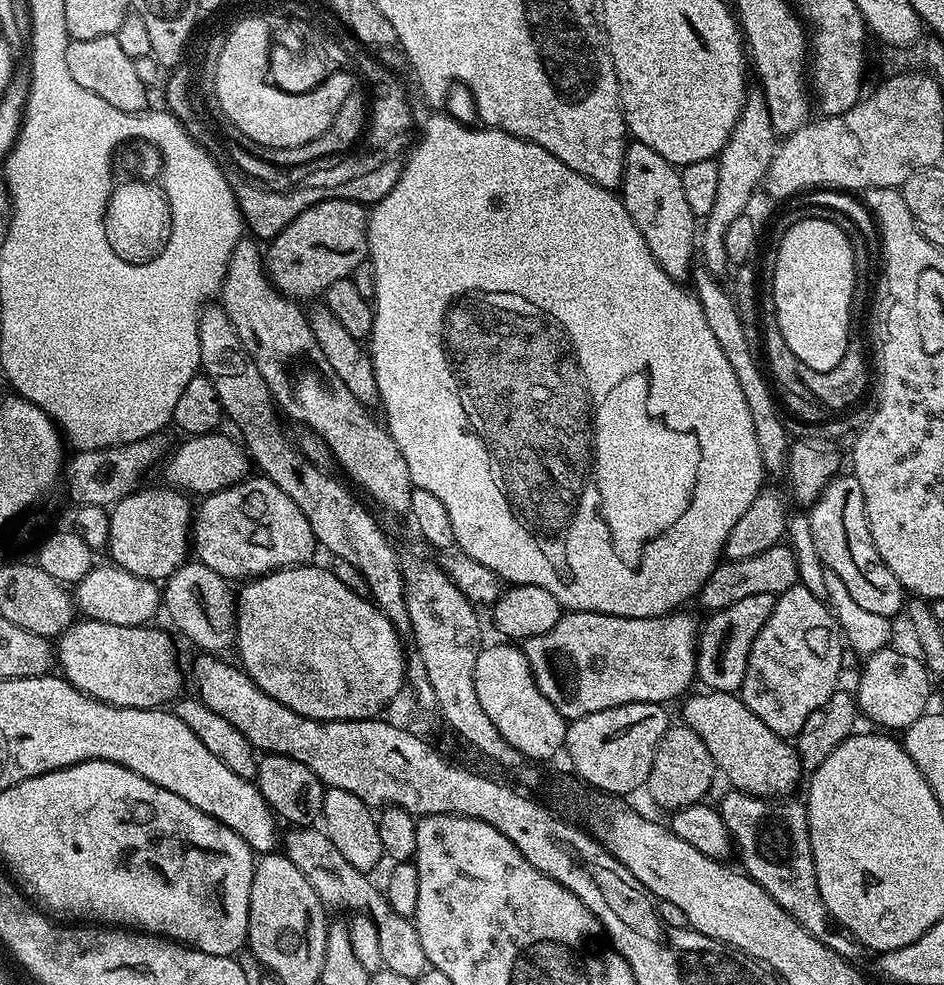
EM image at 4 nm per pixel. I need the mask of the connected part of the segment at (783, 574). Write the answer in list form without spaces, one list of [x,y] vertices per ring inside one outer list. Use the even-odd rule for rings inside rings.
[[[783,543],[774,545],[770,550],[762,550],[762,554],[754,554],[754,558],[728,560],[716,565],[704,585],[700,587],[698,603],[708,608],[709,613],[721,612],[726,606],[734,606],[734,602],[742,602],[742,598],[750,598],[750,594],[770,594],[779,596],[781,592],[790,590],[799,581],[799,568],[791,547]]]

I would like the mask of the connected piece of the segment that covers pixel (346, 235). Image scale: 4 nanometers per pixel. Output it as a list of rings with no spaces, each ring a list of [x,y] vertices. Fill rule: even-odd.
[[[323,200],[310,210],[302,210],[286,230],[278,233],[266,248],[266,267],[279,292],[297,301],[305,302],[311,296],[319,297],[334,282],[349,279],[356,267],[368,256],[369,209],[359,200]]]

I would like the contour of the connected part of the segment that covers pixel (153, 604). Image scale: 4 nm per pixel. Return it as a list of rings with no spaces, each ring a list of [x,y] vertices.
[[[111,562],[93,566],[90,574],[74,585],[74,603],[81,617],[97,620],[110,626],[151,625],[162,608],[162,588],[155,580],[146,580],[117,568]]]

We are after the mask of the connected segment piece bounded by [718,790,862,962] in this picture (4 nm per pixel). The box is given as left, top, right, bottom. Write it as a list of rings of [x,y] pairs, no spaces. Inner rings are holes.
[[[728,790],[728,793],[724,796],[724,801],[718,804],[718,811],[720,817],[726,822],[726,826],[730,830],[732,835],[732,843],[738,849],[738,856],[740,852],[740,860],[744,865],[742,865],[743,871],[753,880],[758,882],[758,886],[765,888],[767,892],[774,898],[774,902],[778,902],[778,906],[782,906],[782,910],[786,910],[791,914],[794,919],[799,922],[807,932],[814,934],[814,938],[818,938],[818,942],[822,942],[826,946],[830,946],[830,950],[834,950],[838,955],[844,960],[850,960],[853,962],[859,961],[860,952],[862,953],[862,945],[859,940],[853,938],[845,929],[834,926],[834,921],[832,916],[826,910],[826,902],[822,902],[822,894],[818,890],[818,878],[816,877],[816,871],[814,870],[814,858],[812,857],[812,851],[810,850],[810,826],[808,825],[808,809],[803,803],[800,804],[796,801],[796,798],[769,798],[764,799],[762,797],[752,796],[750,793],[744,793],[735,790]]]

